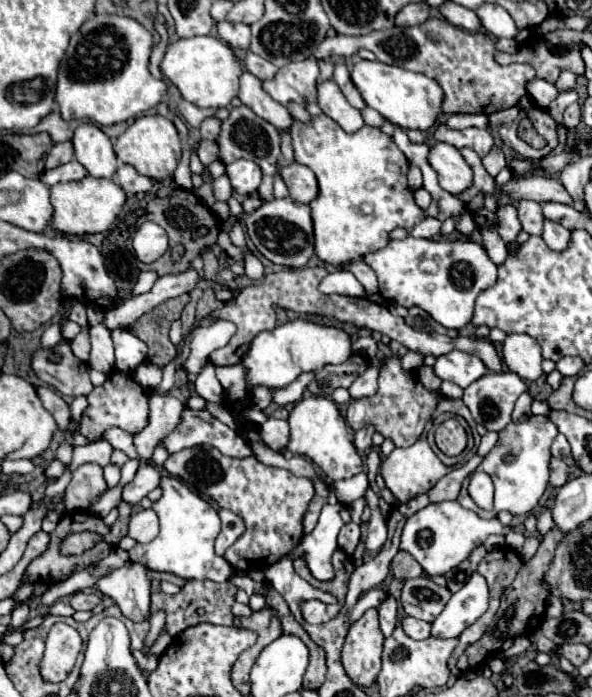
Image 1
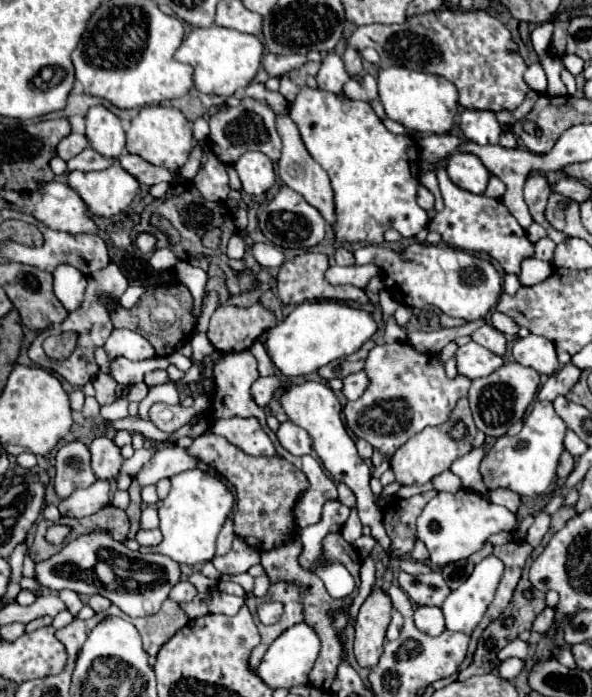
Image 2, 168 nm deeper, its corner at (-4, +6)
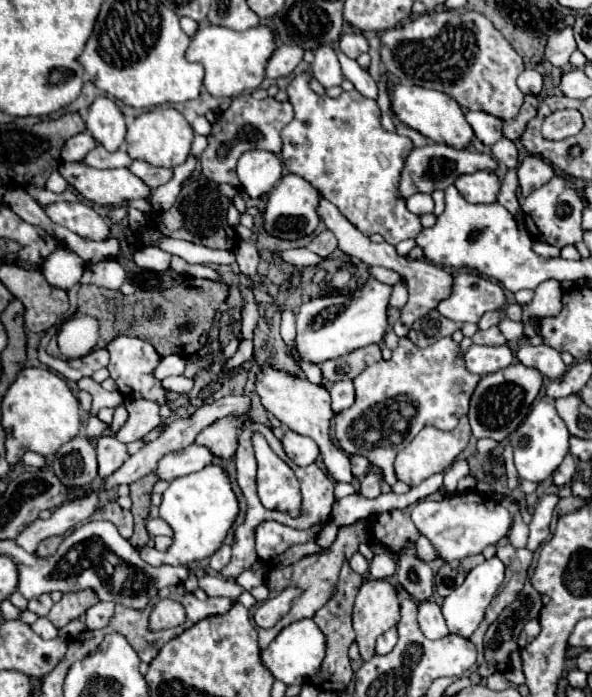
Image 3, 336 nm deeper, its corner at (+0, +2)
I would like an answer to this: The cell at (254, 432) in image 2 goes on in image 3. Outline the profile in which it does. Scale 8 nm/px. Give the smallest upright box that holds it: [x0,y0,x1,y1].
[251,431,301,517]

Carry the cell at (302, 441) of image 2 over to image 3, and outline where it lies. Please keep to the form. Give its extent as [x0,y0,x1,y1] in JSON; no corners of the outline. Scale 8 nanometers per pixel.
[281,429,319,465]

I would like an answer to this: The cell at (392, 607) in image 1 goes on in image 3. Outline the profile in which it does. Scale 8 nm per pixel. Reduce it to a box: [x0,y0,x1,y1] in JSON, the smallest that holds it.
[377,627,399,655]

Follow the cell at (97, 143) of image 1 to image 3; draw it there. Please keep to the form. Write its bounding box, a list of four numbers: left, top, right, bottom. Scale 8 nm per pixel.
[85,97,125,151]

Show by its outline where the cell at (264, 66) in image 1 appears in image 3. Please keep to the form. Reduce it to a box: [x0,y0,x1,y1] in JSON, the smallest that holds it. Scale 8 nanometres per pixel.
[265,45,303,79]

